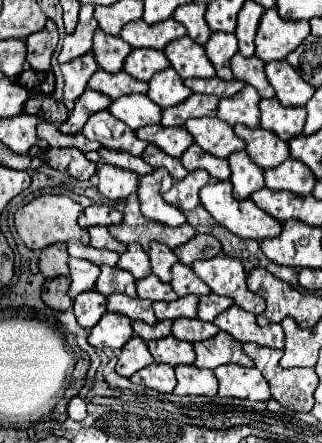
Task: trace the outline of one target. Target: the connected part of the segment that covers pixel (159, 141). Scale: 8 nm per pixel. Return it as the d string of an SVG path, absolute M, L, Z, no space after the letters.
M150 125L140 127L136 131L140 139L146 139L160 147L170 157L182 157L182 153L194 143L192 135L184 127L162 127L162 125Z

